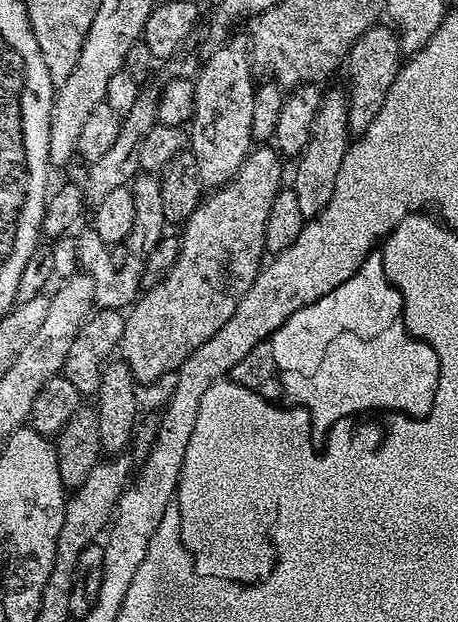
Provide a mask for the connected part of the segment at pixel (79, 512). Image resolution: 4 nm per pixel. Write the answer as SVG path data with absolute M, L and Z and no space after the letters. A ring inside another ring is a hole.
M117 454L112 458L106 459L98 464L95 470L91 470L91 478L87 478L87 482L83 486L77 488L71 496L71 499L65 506L65 517L63 518L63 530L59 530L59 542L55 550L55 562L51 574L47 578L47 586L43 590L43 602L46 606L52 604L69 604L73 600L73 583L77 580L77 563L81 560L81 555L89 548L89 543L96 538L97 535L104 533L110 527L111 521L114 519L113 511L117 508L117 503L121 500L121 495L125 492L125 483L134 475L133 472L134 457L129 454Z

